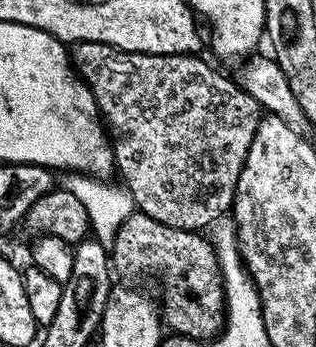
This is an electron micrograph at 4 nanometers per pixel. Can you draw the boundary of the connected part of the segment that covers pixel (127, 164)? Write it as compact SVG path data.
M87 41L77 42L72 49L78 76L89 85L97 112L99 109L106 116L120 181L130 192L137 212L156 219L156 223L191 231L209 230L231 212L234 188L262 118L261 105L254 96L200 58L195 54L126 53Z

